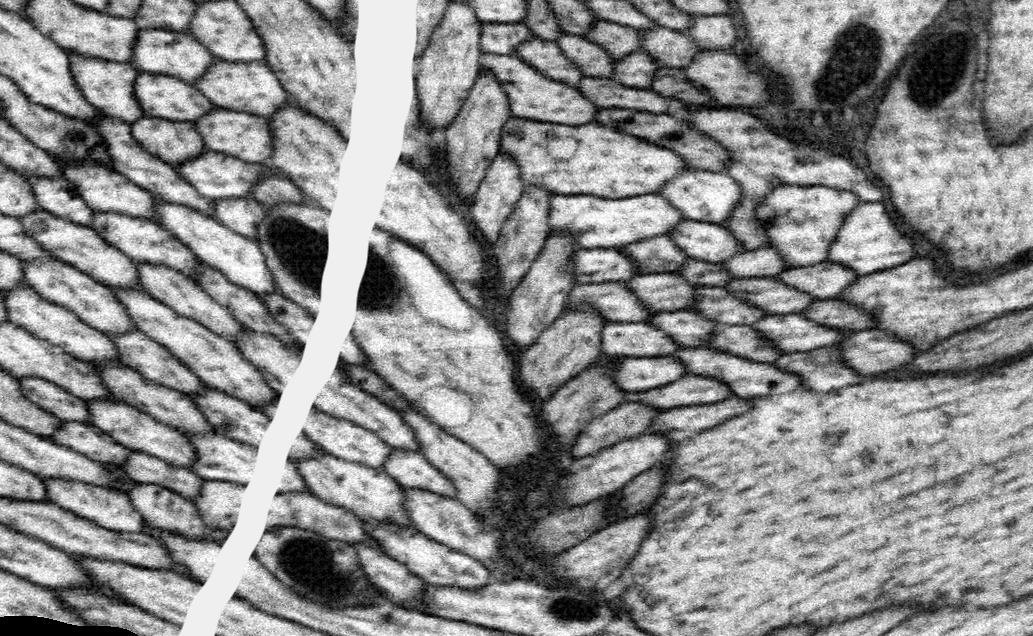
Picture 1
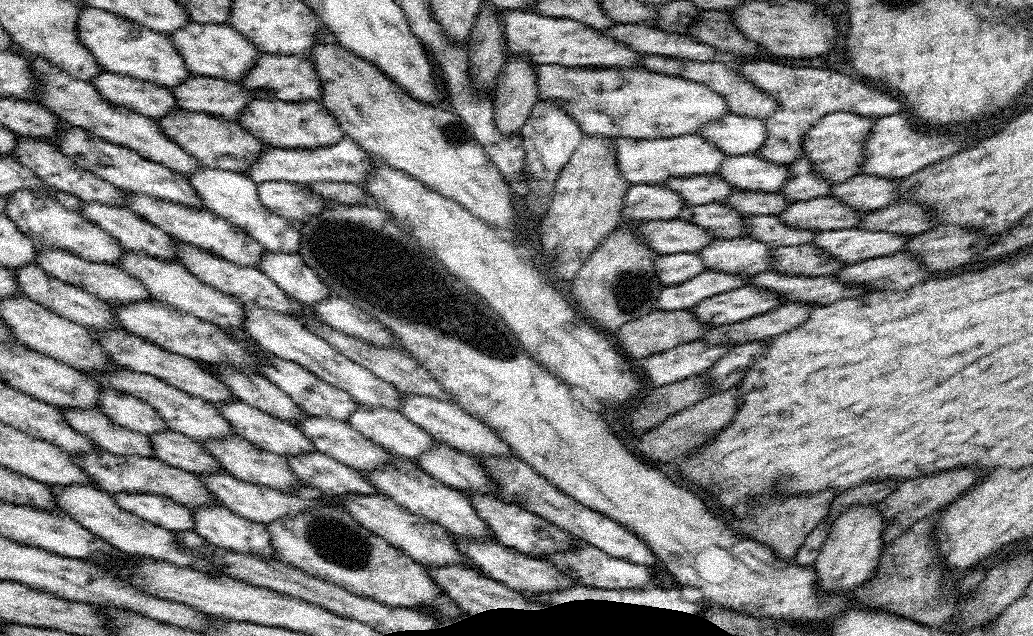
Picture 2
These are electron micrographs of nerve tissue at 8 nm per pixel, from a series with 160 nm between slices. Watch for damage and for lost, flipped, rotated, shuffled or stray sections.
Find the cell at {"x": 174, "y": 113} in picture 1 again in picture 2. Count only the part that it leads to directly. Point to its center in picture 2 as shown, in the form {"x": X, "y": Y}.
{"x": 226, "y": 100}

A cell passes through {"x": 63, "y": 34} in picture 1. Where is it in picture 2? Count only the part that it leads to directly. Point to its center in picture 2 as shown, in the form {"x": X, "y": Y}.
{"x": 121, "y": 47}

